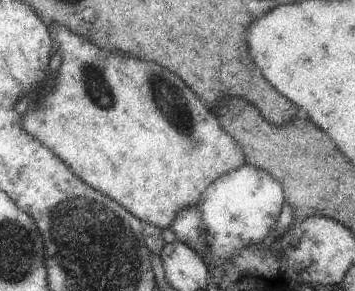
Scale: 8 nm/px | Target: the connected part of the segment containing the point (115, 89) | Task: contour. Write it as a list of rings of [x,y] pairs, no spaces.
[[[52,24],[50,27],[54,35],[54,41],[59,43],[58,53],[62,59],[62,67],[60,67],[60,71],[57,71],[58,77],[56,77],[55,86],[52,87],[51,91],[42,99],[32,101],[28,113],[24,113],[25,127],[40,139],[46,147],[55,152],[60,159],[63,159],[64,163],[67,163],[67,166],[76,175],[79,175],[86,183],[96,188],[96,191],[101,191],[110,199],[116,199],[116,203],[119,203],[123,208],[127,208],[128,211],[132,211],[131,214],[141,222],[155,225],[162,230],[169,227],[172,218],[180,208],[196,205],[200,194],[213,180],[224,175],[225,172],[243,165],[243,153],[238,149],[234,138],[220,127],[220,123],[214,119],[208,109],[194,97],[194,93],[176,75],[172,75],[170,71],[166,71],[166,69],[162,69],[154,63],[148,63],[148,61],[136,61],[136,59],[132,59],[127,55],[104,53],[96,47],[96,44],[85,40],[62,24]]]

